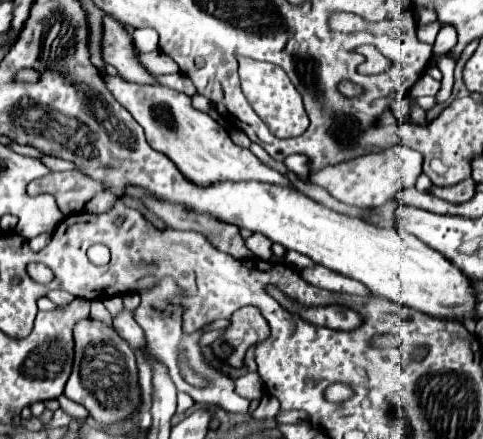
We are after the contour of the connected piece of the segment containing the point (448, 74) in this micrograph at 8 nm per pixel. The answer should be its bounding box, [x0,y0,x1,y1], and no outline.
[436,54,454,104]

